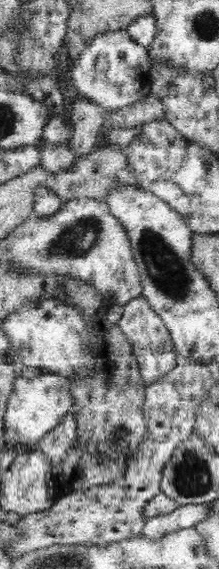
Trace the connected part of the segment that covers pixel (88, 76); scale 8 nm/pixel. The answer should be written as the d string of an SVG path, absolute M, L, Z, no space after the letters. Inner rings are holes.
M127 28L110 29L98 33L74 61L70 80L80 95L112 112L138 103L151 94L150 67L146 45L134 41Z

